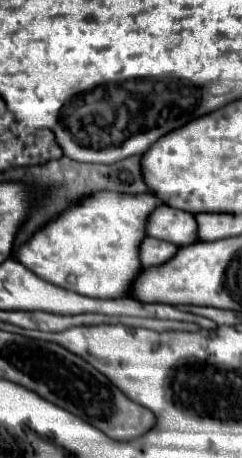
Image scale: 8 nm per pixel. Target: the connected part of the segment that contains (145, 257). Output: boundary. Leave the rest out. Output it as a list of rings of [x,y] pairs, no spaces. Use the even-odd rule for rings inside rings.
[[[147,236],[139,248],[139,260],[141,260],[143,268],[145,266],[157,266],[157,264],[167,262],[175,252],[177,252],[175,244]]]

